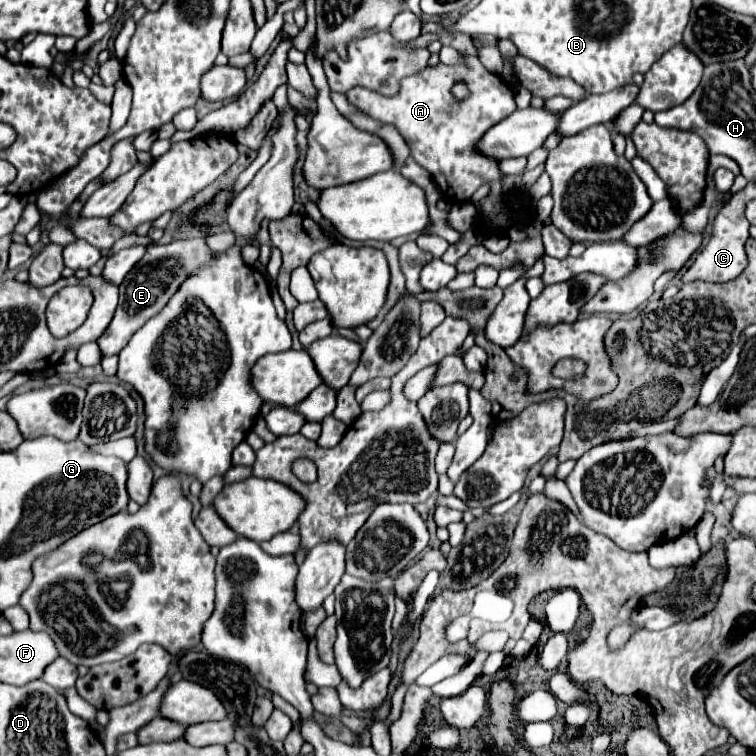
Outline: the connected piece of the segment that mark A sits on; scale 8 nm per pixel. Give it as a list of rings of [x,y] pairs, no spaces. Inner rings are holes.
[[[462,52],[462,64],[442,64],[428,66],[420,74],[402,78],[400,94],[394,98],[384,98],[382,94],[354,86],[346,92],[346,98],[354,108],[362,114],[384,122],[394,124],[410,148],[410,156],[430,172],[438,188],[452,200],[452,202],[466,202],[472,198],[476,188],[484,182],[490,182],[492,194],[502,196],[500,188],[500,170],[498,162],[486,158],[474,150],[474,142],[496,122],[506,118],[516,110],[514,92],[508,84],[502,82],[500,76],[490,74],[478,60],[476,54]],[[464,80],[470,88],[470,96],[466,100],[456,100],[450,94],[454,82]]]

